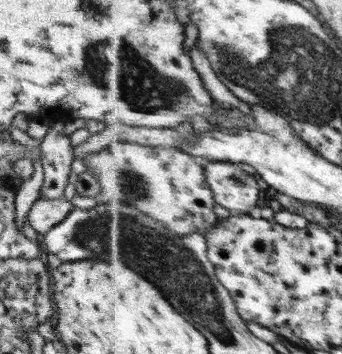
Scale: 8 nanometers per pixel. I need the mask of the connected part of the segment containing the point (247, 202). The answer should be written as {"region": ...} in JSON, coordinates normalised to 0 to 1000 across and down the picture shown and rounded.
{"region":[[[596,455],[599,492],[626,540],[626,562],[675,605],[749,605],[760,568],[760,517],[743,492],[708,477],[708,460]]]}

